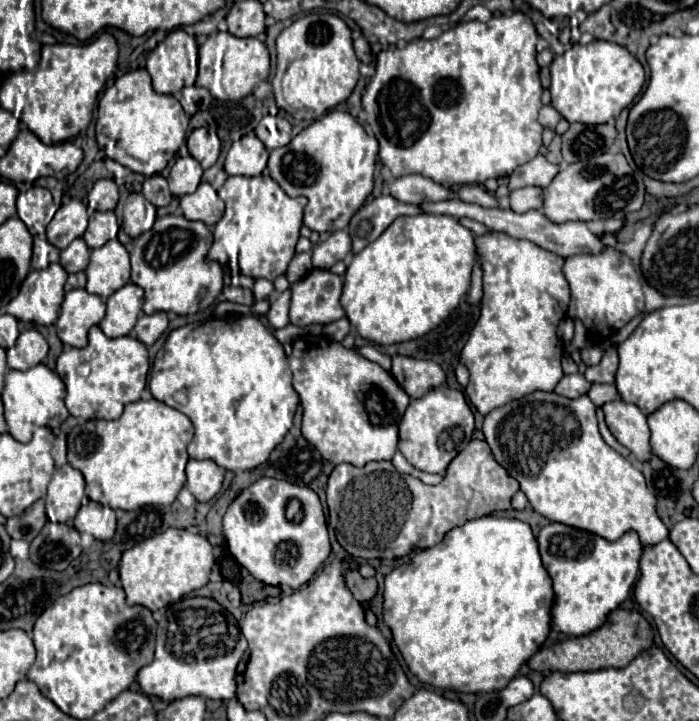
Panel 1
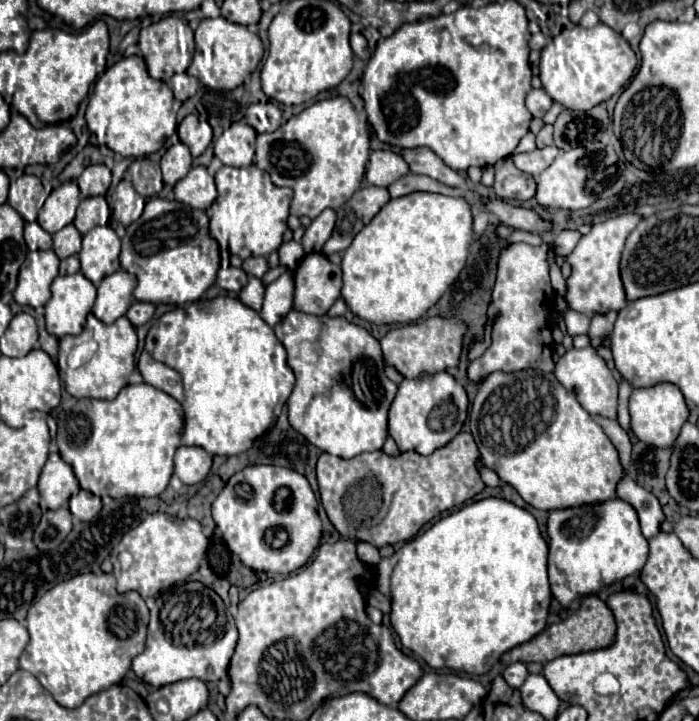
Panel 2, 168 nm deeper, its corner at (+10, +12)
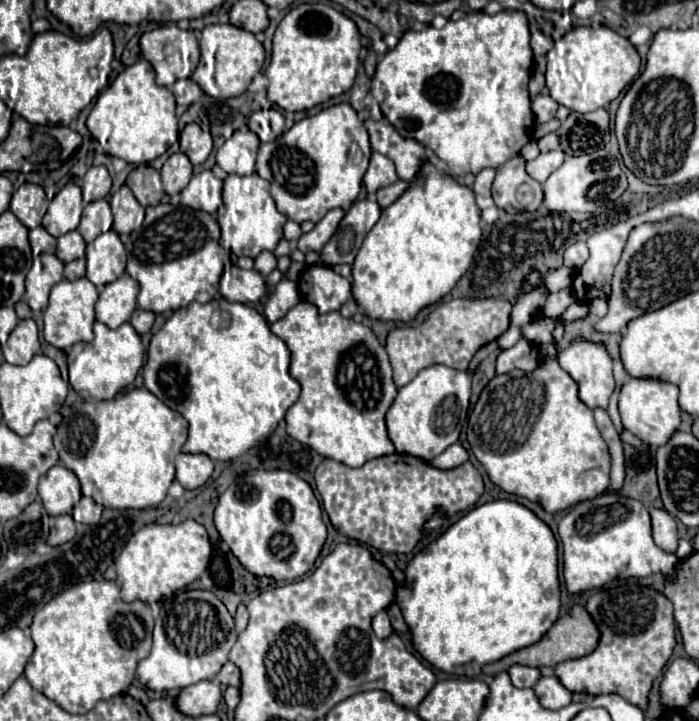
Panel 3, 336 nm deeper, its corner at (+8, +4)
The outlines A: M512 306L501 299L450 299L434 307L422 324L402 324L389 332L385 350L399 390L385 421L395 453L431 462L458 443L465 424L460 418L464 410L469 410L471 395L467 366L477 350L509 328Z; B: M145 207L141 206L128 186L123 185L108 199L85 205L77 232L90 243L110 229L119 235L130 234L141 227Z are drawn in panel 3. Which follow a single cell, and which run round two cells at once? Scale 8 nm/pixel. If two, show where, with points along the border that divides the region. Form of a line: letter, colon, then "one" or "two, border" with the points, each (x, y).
A: two, border (466, 371), (447, 365), (429, 365), (399, 388)
B: two, border (108, 199), (112, 214), (111, 228)

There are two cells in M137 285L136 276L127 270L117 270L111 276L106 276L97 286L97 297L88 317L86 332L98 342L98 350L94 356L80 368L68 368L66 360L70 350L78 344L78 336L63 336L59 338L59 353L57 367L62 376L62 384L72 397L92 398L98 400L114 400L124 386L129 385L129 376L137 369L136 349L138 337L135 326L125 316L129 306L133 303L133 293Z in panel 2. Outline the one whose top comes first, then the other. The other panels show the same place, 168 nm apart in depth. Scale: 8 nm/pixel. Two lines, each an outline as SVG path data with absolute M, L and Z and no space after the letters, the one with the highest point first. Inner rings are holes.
M117 270L111 276L106 276L97 286L97 297L91 314L104 324L114 323L126 314L133 303L136 285L136 276L127 270Z
M90 313L87 317L88 324L86 324L86 332L90 332L90 336L98 342L98 350L94 352L94 356L92 356L84 366L72 370L72 368L68 368L66 360L68 360L70 350L78 344L80 338L73 335L59 338L60 346L56 363L62 376L62 384L64 384L66 391L76 399L92 398L98 400L114 400L120 390L122 390L124 386L129 385L129 376L137 369L137 331L125 315L109 325L98 320L94 314Z

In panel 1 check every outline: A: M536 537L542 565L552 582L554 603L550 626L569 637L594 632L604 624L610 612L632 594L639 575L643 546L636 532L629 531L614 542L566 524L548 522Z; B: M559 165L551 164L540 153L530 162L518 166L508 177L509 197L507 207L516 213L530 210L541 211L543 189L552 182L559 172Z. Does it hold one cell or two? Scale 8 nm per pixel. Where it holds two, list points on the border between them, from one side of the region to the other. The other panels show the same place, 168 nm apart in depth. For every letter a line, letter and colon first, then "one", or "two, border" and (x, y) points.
A: one
B: two, border (542, 189), (537, 186), (528, 185), (509, 192)

